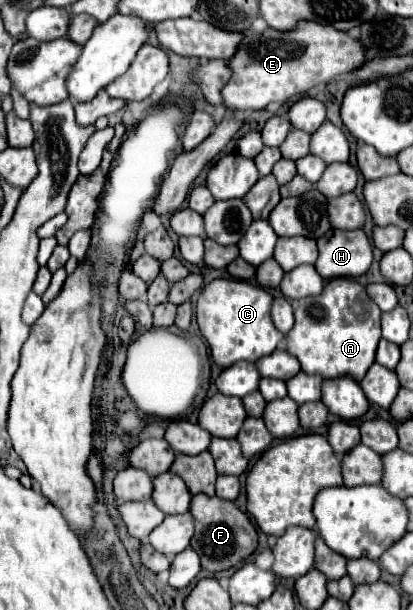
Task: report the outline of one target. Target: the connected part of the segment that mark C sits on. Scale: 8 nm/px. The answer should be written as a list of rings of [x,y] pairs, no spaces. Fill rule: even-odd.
[[[214,279],[202,289],[196,303],[196,319],[216,365],[226,369],[236,361],[258,361],[276,349],[284,335],[274,329],[270,319],[272,301],[272,295],[264,287],[238,279]]]

